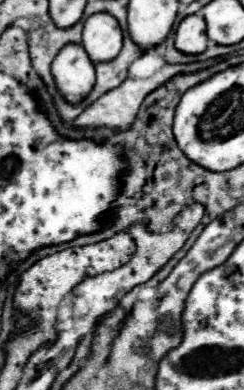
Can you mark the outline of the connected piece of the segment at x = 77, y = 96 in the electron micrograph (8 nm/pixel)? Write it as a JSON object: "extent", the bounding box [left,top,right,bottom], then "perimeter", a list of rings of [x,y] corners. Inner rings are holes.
{"extent":[52,46,94,104],"perimeter":[[[64,46],[52,62],[58,92],[68,104],[80,104],[94,86],[94,64],[82,46]]]}

